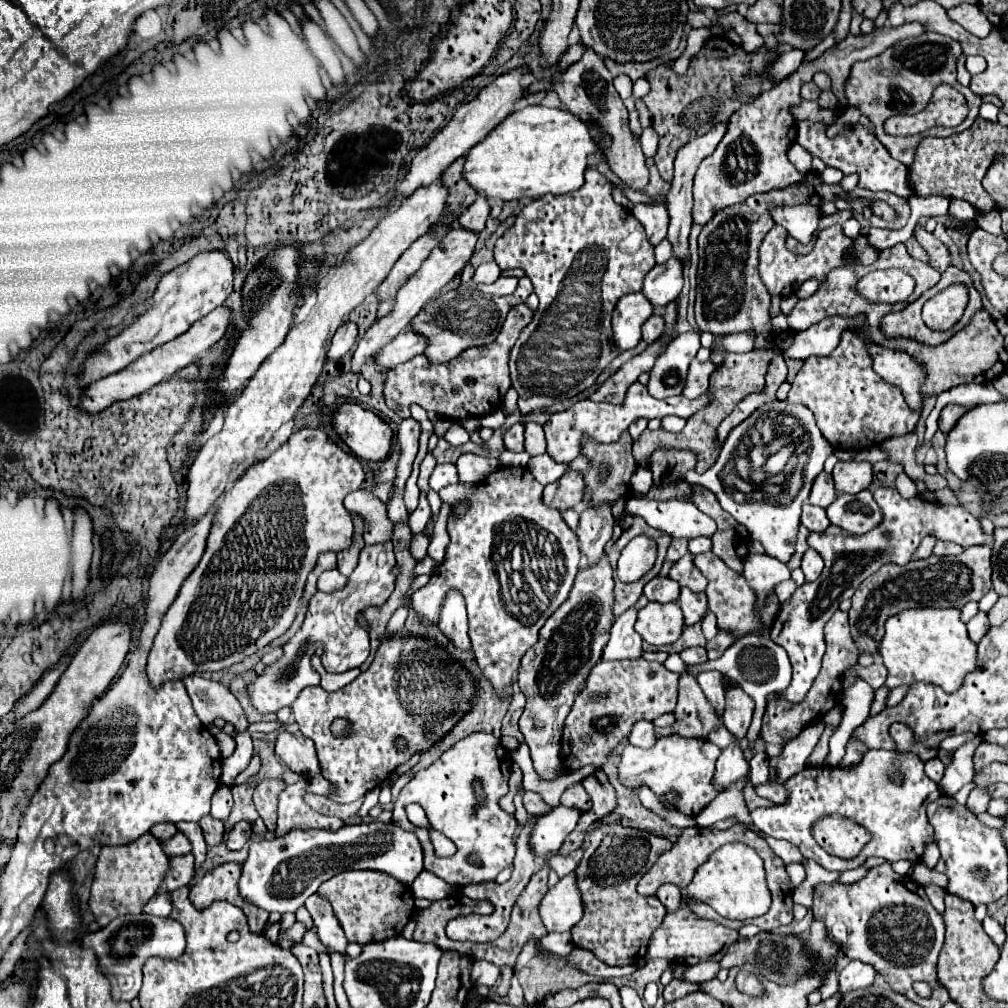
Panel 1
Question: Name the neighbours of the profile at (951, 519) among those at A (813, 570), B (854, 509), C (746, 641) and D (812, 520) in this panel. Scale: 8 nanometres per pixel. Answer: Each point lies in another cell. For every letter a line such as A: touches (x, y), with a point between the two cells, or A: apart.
A: touches (822, 560)
B: touches (870, 529)
C: touches (789, 661)
D: touches (821, 530)

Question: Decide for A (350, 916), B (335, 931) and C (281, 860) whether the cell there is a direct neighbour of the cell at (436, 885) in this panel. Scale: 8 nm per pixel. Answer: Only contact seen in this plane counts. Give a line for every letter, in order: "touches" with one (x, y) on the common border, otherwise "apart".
A: touches (412, 892)
B: apart
C: touches (416, 876)

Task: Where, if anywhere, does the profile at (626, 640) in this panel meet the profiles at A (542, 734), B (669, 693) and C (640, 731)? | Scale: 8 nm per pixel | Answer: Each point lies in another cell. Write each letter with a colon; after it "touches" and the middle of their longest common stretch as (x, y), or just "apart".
A: touches (608, 638)
B: touches (620, 660)
C: apart

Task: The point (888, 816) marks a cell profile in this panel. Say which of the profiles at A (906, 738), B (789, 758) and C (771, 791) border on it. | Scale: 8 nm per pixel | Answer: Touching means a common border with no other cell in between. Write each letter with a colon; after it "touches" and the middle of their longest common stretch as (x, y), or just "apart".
A: touches (912, 752)
B: touches (794, 774)
C: touches (786, 797)

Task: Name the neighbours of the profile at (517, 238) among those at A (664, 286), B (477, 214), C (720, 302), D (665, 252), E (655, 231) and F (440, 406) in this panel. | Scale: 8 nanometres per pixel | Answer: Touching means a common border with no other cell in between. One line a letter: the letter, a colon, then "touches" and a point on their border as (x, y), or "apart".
A: touches (646, 275)
B: apart
C: apart
D: touches (654, 255)
E: touches (643, 227)
F: touches (514, 345)

